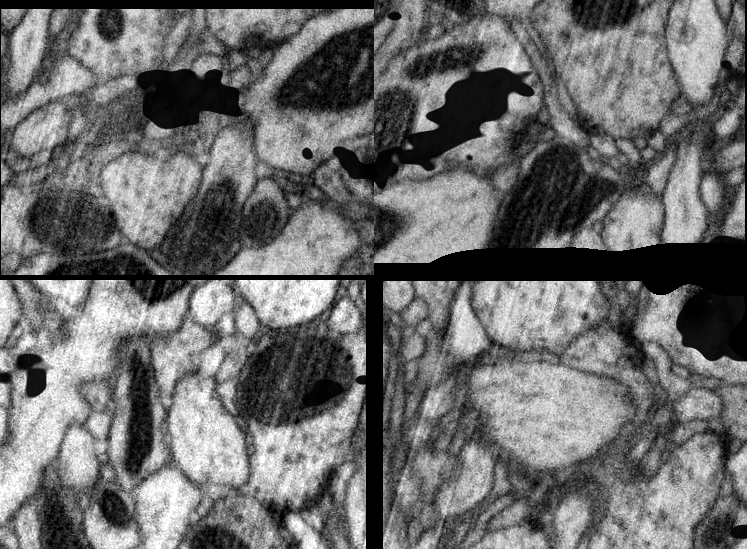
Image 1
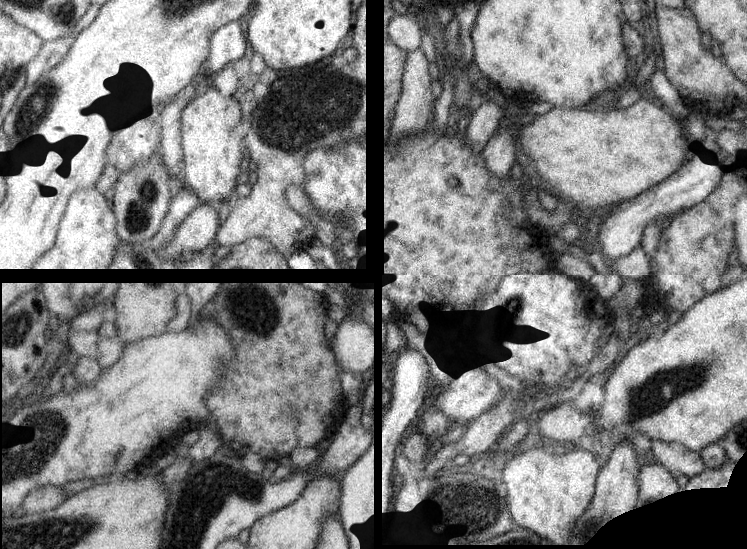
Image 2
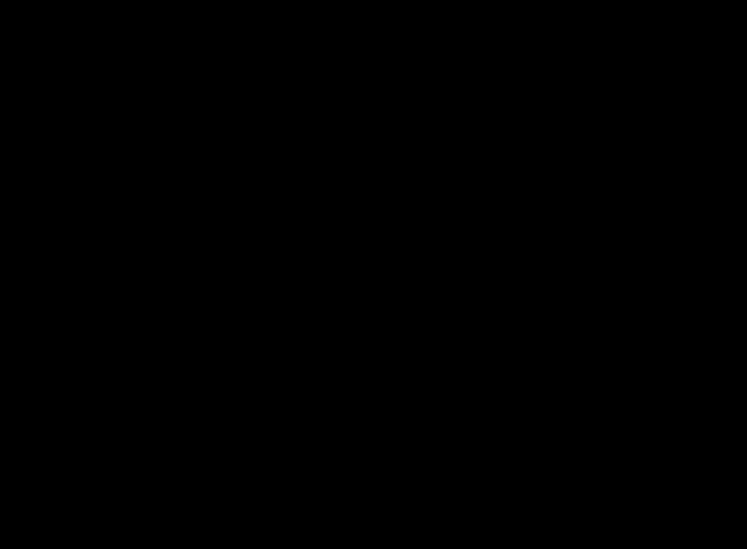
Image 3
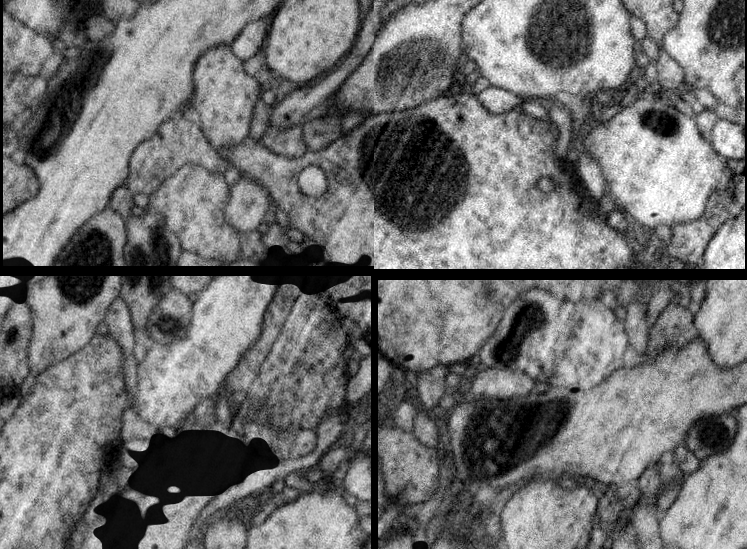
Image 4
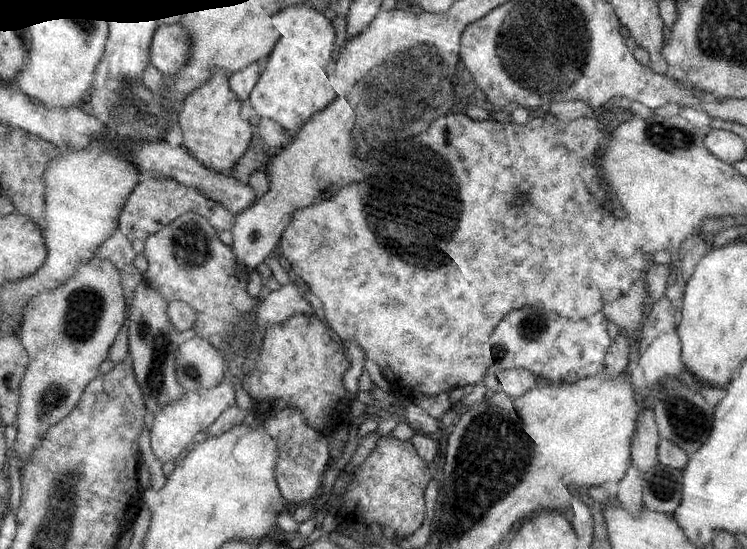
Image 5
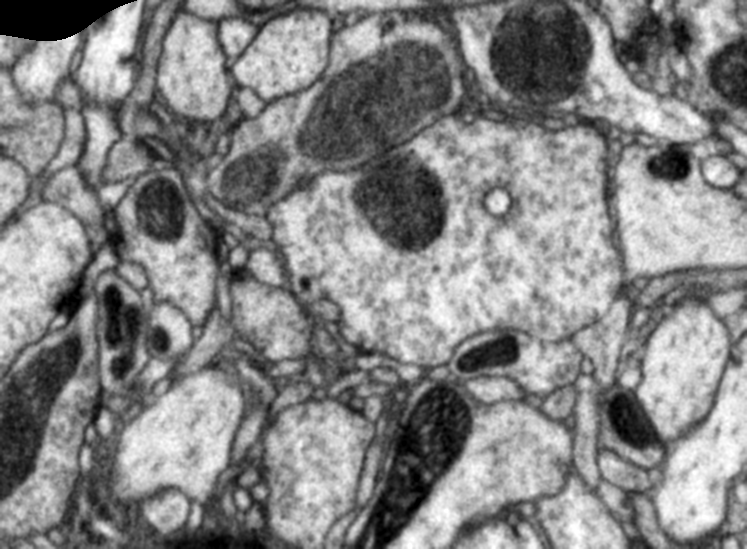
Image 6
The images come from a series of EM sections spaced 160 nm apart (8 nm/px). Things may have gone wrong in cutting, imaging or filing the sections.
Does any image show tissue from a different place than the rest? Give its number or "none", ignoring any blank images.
none

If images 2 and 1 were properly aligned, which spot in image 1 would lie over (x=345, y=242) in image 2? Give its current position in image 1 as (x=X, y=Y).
(x=333, y=504)

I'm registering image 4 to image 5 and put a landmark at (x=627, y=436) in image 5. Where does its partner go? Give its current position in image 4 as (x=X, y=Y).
(x=636, y=436)

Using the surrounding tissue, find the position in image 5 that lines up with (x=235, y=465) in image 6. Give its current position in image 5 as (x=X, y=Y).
(x=287, y=499)

